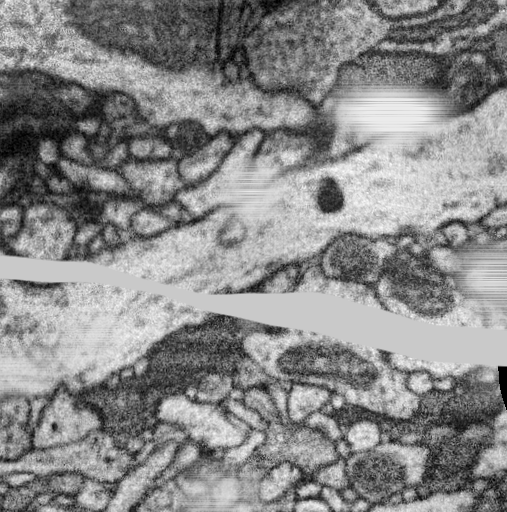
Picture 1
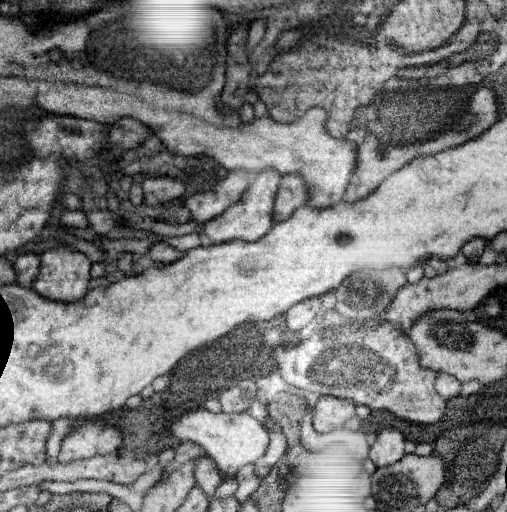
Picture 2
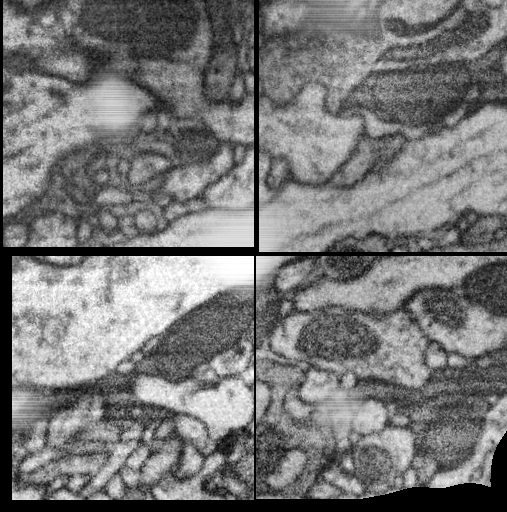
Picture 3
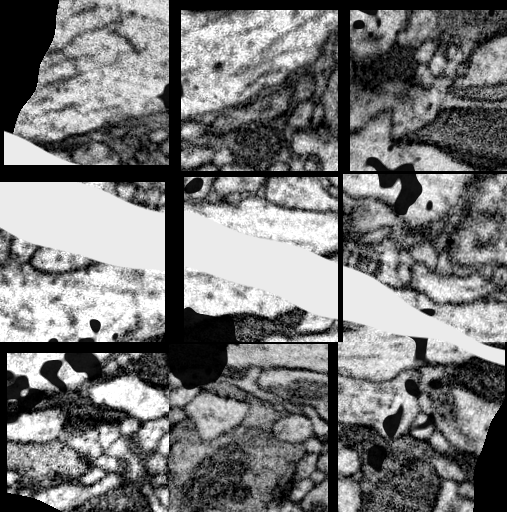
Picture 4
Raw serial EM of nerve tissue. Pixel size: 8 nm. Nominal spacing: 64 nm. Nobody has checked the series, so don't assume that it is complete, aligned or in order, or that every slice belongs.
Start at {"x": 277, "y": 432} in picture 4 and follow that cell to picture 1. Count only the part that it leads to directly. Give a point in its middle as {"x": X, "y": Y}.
{"x": 305, "y": 399}

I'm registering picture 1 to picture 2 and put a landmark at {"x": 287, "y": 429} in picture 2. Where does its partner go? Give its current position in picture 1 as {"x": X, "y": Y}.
{"x": 264, "y": 416}

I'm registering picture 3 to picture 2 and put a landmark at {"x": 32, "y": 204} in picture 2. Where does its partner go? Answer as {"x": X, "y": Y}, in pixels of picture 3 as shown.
{"x": 20, "y": 169}

